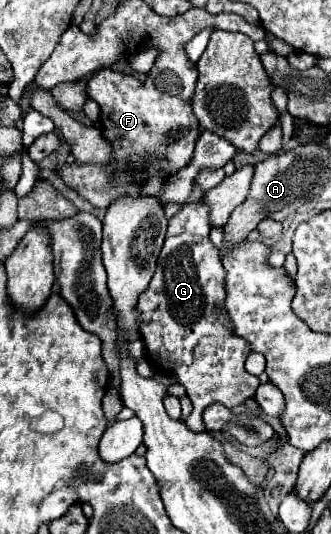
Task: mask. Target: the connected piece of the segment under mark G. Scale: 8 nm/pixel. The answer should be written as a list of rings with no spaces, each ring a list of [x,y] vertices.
[[[203,198],[185,204],[169,220],[155,276],[147,290],[139,294],[135,306],[151,364],[171,370],[193,402],[193,410],[185,421],[193,432],[206,430],[202,413],[209,404],[219,402],[225,408],[235,408],[253,398],[259,386],[259,378],[245,370],[247,342],[231,332],[231,320],[227,320],[227,310],[223,310],[225,268],[221,266],[219,250],[209,240],[209,230]]]

